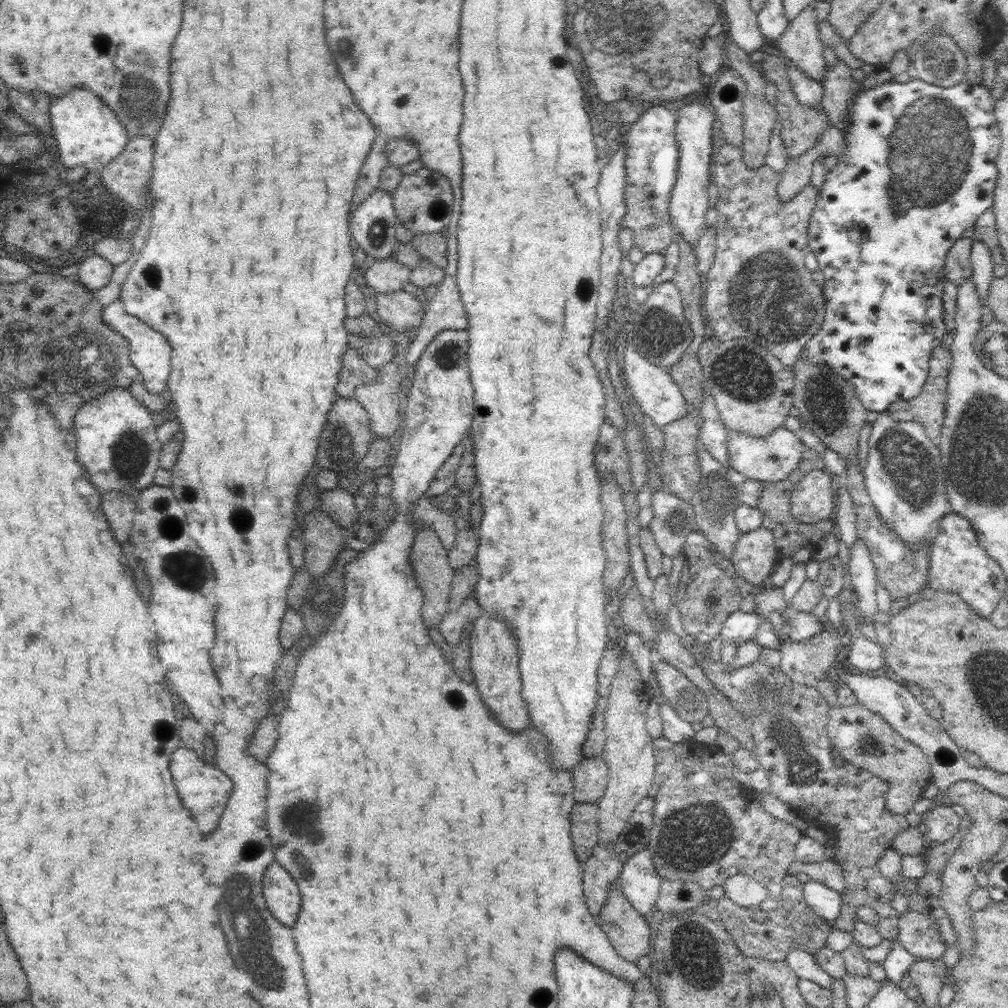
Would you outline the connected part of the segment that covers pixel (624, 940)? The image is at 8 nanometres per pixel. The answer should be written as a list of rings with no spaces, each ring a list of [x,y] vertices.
[[[611,886],[607,904],[601,908],[601,914],[595,916],[595,922],[623,960],[637,960],[639,956],[651,954],[653,928],[617,886]]]

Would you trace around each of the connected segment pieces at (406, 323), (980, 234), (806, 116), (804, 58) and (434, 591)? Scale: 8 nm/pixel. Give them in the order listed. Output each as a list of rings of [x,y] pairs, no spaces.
[[[403,290],[397,292],[377,292],[375,308],[379,318],[397,332],[409,332],[411,338],[417,336],[417,330],[425,316],[425,304],[417,302],[413,294]]]
[[[987,208],[975,222],[975,230],[973,230],[973,238],[981,240],[989,252],[991,252],[991,262],[993,262],[993,278],[1003,278],[1007,276],[1007,268],[1005,268],[1005,260],[997,242],[997,230],[995,230],[995,216],[993,210]]]
[[[797,102],[795,108],[785,108],[781,114],[785,124],[781,130],[781,140],[785,144],[785,154],[791,160],[797,160],[807,150],[813,150],[817,140],[829,128],[829,118],[823,108],[819,110]]]
[[[811,2],[805,6],[799,16],[787,24],[785,32],[777,40],[779,52],[785,56],[785,60],[791,60],[795,68],[807,78],[821,82],[825,62],[823,62],[823,42],[819,38],[819,22],[815,14],[815,4]]]
[[[421,528],[415,532],[415,540],[411,546],[411,568],[417,580],[417,586],[421,588],[423,596],[423,606],[421,606],[421,620],[427,626],[427,630],[431,626],[439,626],[439,622],[445,618],[445,614],[449,612],[449,594],[451,594],[451,580],[453,580],[453,568],[449,566],[449,552],[443,548],[443,544],[439,542],[439,538],[435,536],[435,532],[431,528]]]

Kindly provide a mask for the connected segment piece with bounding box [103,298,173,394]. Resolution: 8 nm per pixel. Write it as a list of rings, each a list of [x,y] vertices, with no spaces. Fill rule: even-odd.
[[[119,298],[115,302],[111,302],[109,306],[103,308],[103,320],[105,320],[105,324],[111,330],[119,332],[119,336],[123,336],[127,340],[127,344],[129,344],[129,358],[135,364],[137,372],[141,374],[143,386],[147,388],[147,392],[149,394],[161,394],[167,388],[167,376],[171,372],[171,354],[173,354],[173,348],[171,348],[169,340],[161,332],[153,330],[149,324],[145,324],[139,318],[127,314],[125,308],[123,308],[123,302]]]

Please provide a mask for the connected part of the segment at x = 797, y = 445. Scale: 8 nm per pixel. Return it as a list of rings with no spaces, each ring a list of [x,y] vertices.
[[[779,426],[775,432],[771,432],[765,438],[755,438],[739,430],[731,430],[727,438],[727,454],[731,462],[731,470],[743,474],[749,480],[759,480],[759,482],[781,482],[785,480],[795,468],[799,468],[801,458],[807,454],[805,446],[799,440],[799,434],[785,430]]]

